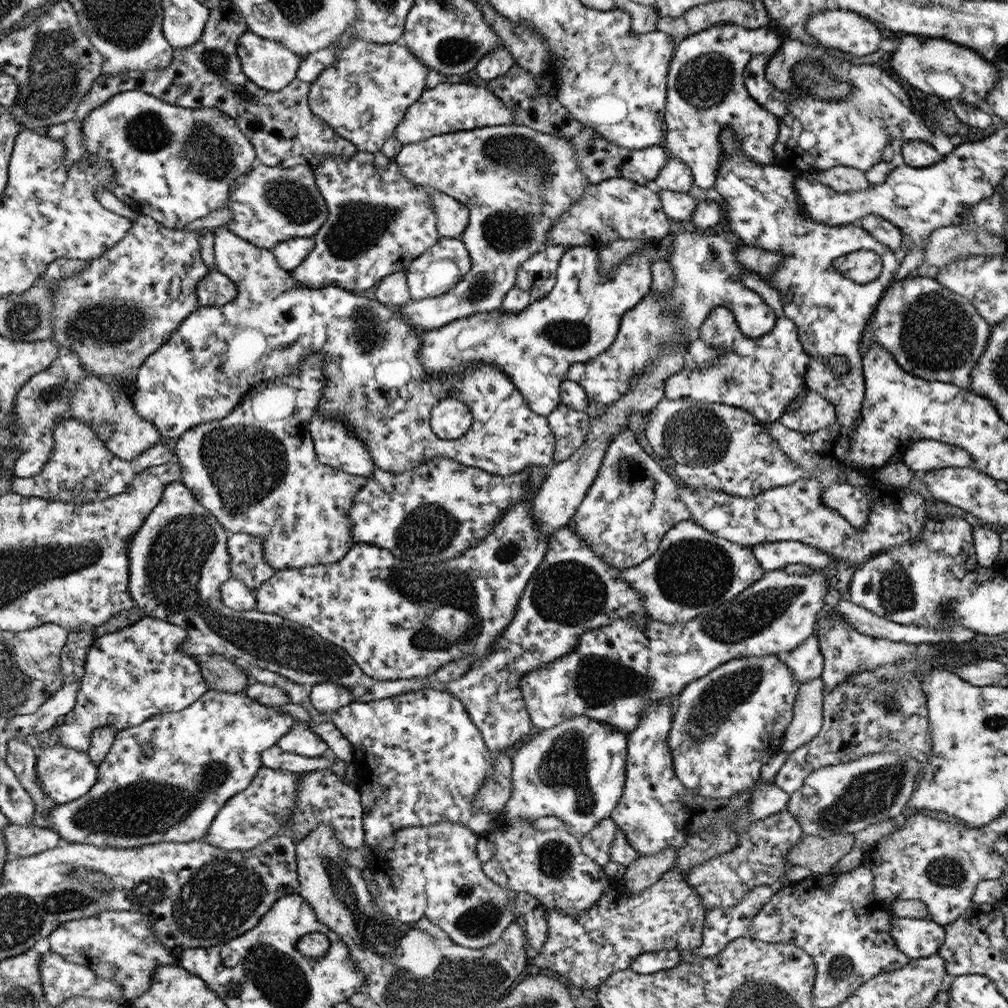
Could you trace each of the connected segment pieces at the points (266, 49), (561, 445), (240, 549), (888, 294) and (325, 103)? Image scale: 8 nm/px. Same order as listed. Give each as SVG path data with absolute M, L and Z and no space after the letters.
M250 29L244 32L244 48L240 48L240 56L244 56L244 68L248 68L252 81L272 92L288 87L296 79L303 62L298 53L284 47L280 41L268 40Z
M564 404L558 405L549 414L547 422L556 439L554 461L549 467L564 462L578 447L584 444L589 428L589 418L586 411L578 412Z
M239 532L231 533L228 541L232 578L256 589L275 574L274 567L264 559L264 539Z
M918 272L892 282L884 290L884 296L862 334L860 353L864 356L876 341L913 376L954 384L970 391L973 371L984 355L990 334L992 327L968 299L948 290L935 278Z
M352 40L346 42L344 50L336 52L336 62L311 83L310 107L316 116L327 122L341 137L356 144L358 152L375 154L394 134L406 109L420 98L431 83L430 68L422 64L402 43L376 44L366 40Z

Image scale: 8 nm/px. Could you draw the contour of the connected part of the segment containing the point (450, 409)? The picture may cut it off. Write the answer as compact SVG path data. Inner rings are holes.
M453 397L439 401L430 412L431 430L444 440L456 440L464 436L471 428L472 420L470 406Z

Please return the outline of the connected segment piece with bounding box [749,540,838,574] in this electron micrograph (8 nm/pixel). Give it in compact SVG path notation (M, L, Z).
M795 540L756 544L749 548L765 572L775 574L779 574L788 564L806 564L822 569L830 564L838 564L834 555Z

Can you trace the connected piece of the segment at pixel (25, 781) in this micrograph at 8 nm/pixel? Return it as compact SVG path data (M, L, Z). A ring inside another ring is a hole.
M10 740L5 762L14 771L16 778L30 794L36 808L44 812L57 806L52 797L42 791L42 785L36 779L37 752L26 740Z

